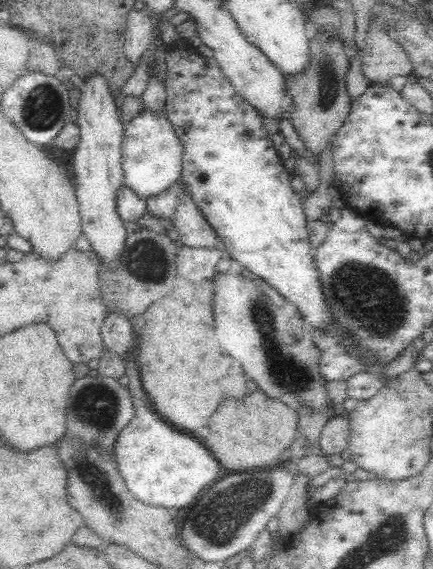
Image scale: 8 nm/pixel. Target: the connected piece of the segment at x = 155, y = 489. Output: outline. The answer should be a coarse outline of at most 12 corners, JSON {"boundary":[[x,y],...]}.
{"boundary":[[136,345],[123,352],[135,415],[116,465],[139,501],[187,507],[225,471],[142,404]]}

